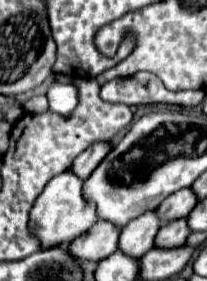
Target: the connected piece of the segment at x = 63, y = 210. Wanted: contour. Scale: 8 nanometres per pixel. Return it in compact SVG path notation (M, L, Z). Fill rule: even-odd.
M67 170L67 172L59 174L57 178L53 178L45 186L45 190L39 194L39 198L35 200L35 204L31 208L31 216L29 216L29 232L39 238L41 250L53 248L53 246L65 246L65 244L73 242L77 236L85 234L85 230L89 230L97 222L93 204L83 200L81 186L83 186L83 182Z

